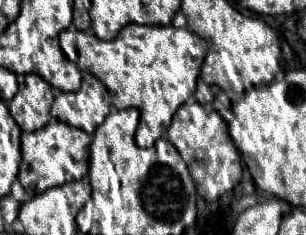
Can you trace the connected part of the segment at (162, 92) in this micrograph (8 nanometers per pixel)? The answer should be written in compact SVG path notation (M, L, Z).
M129 23L111 41L101 41L89 31L66 29L59 35L59 43L66 57L79 63L80 70L93 73L123 103L123 107L139 109L141 121L135 133L139 147L153 147L169 127L179 105L193 95L207 53L207 43L199 39L199 35L173 25Z

